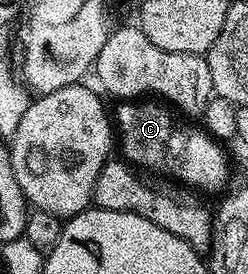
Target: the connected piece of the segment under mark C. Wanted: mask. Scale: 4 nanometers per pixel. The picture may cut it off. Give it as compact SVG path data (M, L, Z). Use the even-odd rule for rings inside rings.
M128 98L117 104L120 105L116 112L114 108L114 136L118 141L119 155L127 163L145 173L157 172L160 176L169 176L177 185L201 193L216 192L227 182L225 145L208 135L199 123L189 122L167 103L152 98Z

